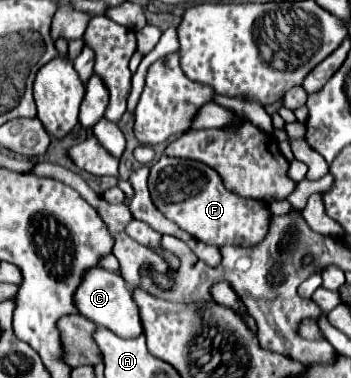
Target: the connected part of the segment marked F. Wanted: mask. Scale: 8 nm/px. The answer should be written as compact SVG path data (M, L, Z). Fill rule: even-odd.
M163 155L149 175L149 191L155 207L163 211L167 219L177 223L183 231L209 245L239 245L255 247L265 239L271 225L268 205L259 200L245 199L225 189L215 169L189 159L173 159ZM265 217L265 219L261 219ZM245 235L245 239L243 239Z

